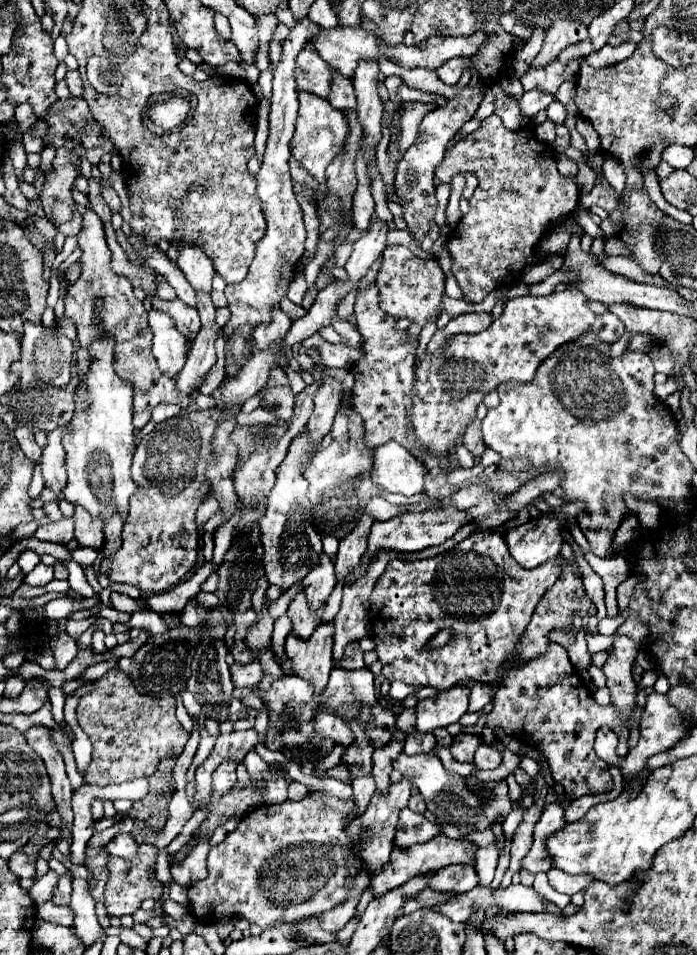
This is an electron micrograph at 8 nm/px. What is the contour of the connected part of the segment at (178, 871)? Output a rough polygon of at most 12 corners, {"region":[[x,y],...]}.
{"region":[[208,843],[190,851],[188,859],[170,867],[172,879],[182,887],[204,879]]}

